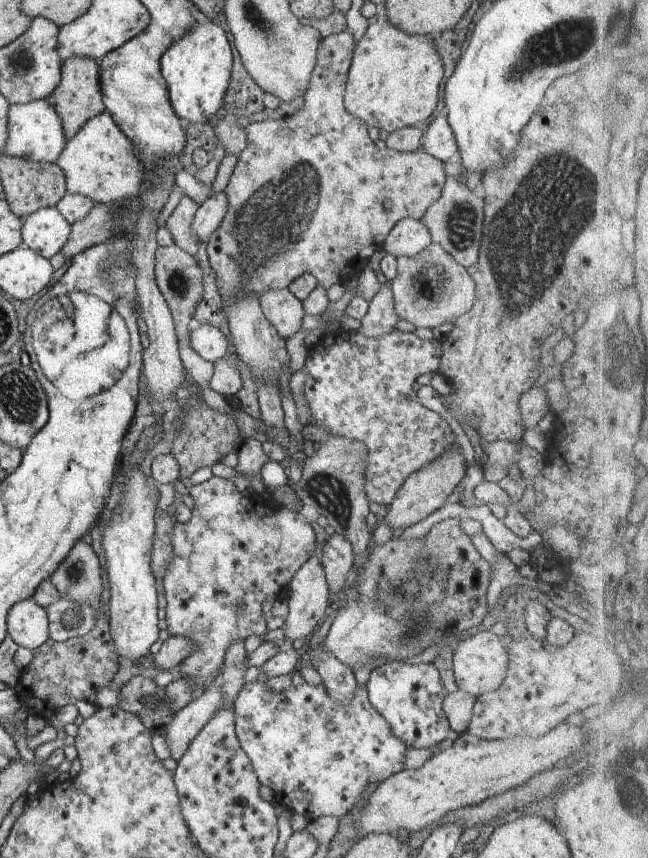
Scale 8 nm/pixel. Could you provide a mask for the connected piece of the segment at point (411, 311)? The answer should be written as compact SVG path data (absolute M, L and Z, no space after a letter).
M434 243L417 256L397 258L392 293L399 320L413 324L416 329L433 329L444 323L454 323L460 316L466 315L476 301L474 280L467 269L458 264L440 244Z

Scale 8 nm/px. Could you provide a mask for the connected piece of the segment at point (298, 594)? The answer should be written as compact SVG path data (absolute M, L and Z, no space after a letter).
M313 555L302 564L302 567L294 574L288 588L285 589L284 596L288 602L288 616L286 616L285 624L283 625L286 640L309 639L327 616L328 594L329 587L327 586L321 558Z

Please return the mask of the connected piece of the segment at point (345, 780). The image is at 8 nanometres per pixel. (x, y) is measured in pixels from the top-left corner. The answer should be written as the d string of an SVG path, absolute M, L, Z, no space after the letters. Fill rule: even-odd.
M258 680L256 682L246 684L245 688L240 691L236 702L234 702L234 713L235 713L235 728L236 735L238 736L238 741L240 742L240 747L248 758L250 758L254 772L258 776L258 781L260 785L271 788L274 791L275 803L279 803L282 807L290 810L292 813L299 813L307 817L316 818L317 816L336 816L338 819L342 819L350 810L354 810L354 806L362 800L362 794L366 794L366 788L374 782L381 783L382 781L389 778L391 775L397 774L404 769L404 763L406 760L407 747L394 732L389 728L386 718L382 717L382 714L372 704L368 699L368 690L366 689L366 684L363 686L356 686L354 690L354 696L350 702L346 704L338 704L338 700L334 700L328 692L324 684L319 684L317 686L312 686L307 682L300 686L291 686L286 688L286 690L279 691L276 688L270 688L264 683L260 683Z

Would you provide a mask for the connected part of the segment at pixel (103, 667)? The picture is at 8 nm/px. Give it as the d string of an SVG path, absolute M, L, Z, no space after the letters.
M99 604L97 607L101 613L97 614L97 625L89 633L66 641L49 639L33 651L34 658L20 671L20 681L16 686L20 706L49 720L59 707L76 705L82 700L93 701L102 688L111 684L119 670L118 654L110 635L106 610Z

